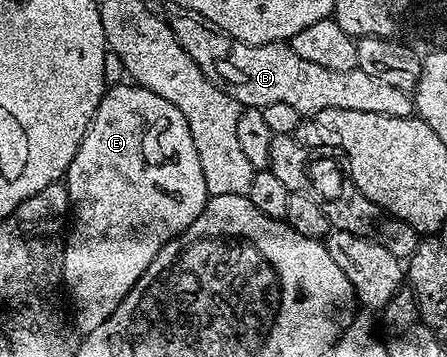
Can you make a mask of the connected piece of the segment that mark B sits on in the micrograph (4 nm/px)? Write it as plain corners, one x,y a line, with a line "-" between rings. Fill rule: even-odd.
236,42
231,52
219,63
219,75
227,94
232,95
243,107
260,109
273,105
271,99
279,99
281,105
293,105
300,116
321,113
321,109
354,109
357,112
373,112
393,117
408,117
413,111
413,99
408,92
367,74
362,68
343,70
325,69
305,57
293,53
290,42
249,45

